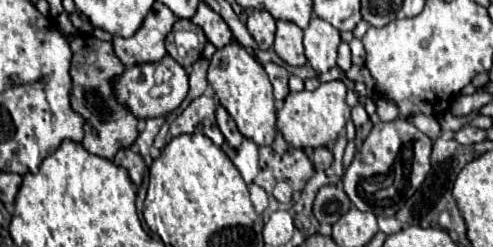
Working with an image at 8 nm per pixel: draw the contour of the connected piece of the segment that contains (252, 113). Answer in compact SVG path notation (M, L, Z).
M230 42L228 46L216 50L208 68L208 82L214 88L220 104L238 122L238 130L242 132L242 136L256 142L258 146L272 144L276 134L272 84L268 82L268 74L264 72L264 66L256 60L256 56L250 50L246 50L238 42Z

